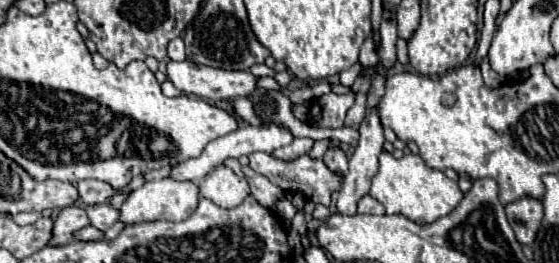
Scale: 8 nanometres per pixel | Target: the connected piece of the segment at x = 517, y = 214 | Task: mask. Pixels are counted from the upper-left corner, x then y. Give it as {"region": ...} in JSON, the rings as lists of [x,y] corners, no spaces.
{"region":[[[525,196],[505,204],[505,214],[517,240],[521,244],[531,244],[537,234],[539,222],[543,220],[543,204],[531,196]]]}

